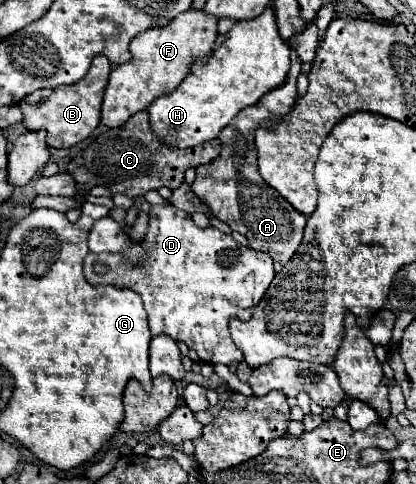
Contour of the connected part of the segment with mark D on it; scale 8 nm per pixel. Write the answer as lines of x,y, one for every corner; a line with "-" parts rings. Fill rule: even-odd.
152,206
150,210
150,224
148,232
142,240
134,240
132,250
128,254
88,254
84,260
84,274
92,284
116,284
124,288
136,290
142,300
144,308
148,312
150,320
150,332
152,336
168,334
174,340
182,340
188,344
188,348
194,348
198,352
198,358
208,364
226,364
242,362
242,352
236,348
236,344
230,338
228,320
232,316
238,316
240,320
248,320
252,316
254,306
264,296
266,288
270,286
276,270
274,260
266,252
252,250
248,246
238,244
230,234
224,234
222,230
208,226
200,228
194,224
190,214
184,214
184,210
176,210
176,206
-
102,262
106,264
106,272
98,274
94,270
94,264

